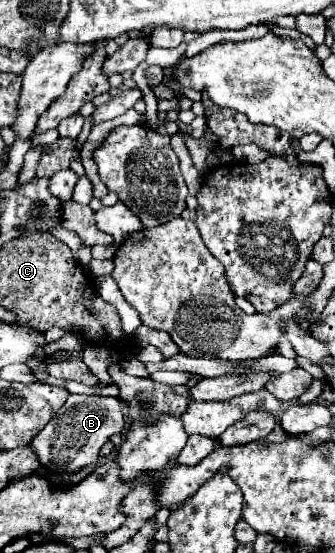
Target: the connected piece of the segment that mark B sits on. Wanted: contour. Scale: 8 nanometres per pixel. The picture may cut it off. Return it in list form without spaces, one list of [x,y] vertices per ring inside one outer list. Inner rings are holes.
[[[71,396],[49,424],[31,442],[43,466],[57,472],[75,472],[97,460],[101,446],[111,434],[123,432],[125,402],[119,398],[101,396]]]

